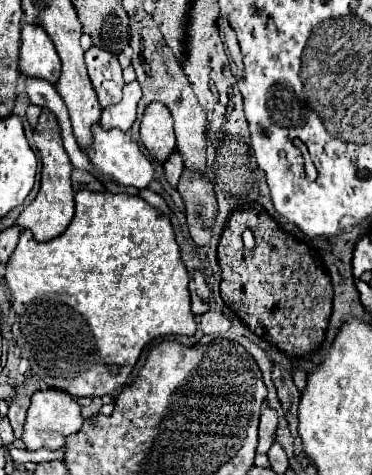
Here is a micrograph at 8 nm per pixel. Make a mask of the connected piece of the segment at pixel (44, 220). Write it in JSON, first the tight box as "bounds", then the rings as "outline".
{"bounds":[16,109,74,241],"outline":[[[42,109],[42,115],[38,119],[38,125],[34,127],[34,143],[42,157],[42,187],[34,199],[32,205],[28,205],[16,223],[22,229],[30,229],[38,241],[50,241],[64,233],[64,229],[70,225],[74,215],[74,191],[70,185],[70,173],[72,163],[64,151],[62,137],[58,133],[58,123],[54,121],[54,115],[48,109]]]}

